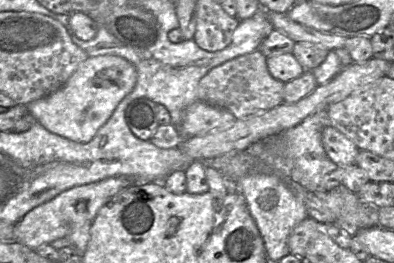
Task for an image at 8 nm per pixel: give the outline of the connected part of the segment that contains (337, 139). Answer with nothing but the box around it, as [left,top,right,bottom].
[321,126,359,166]

